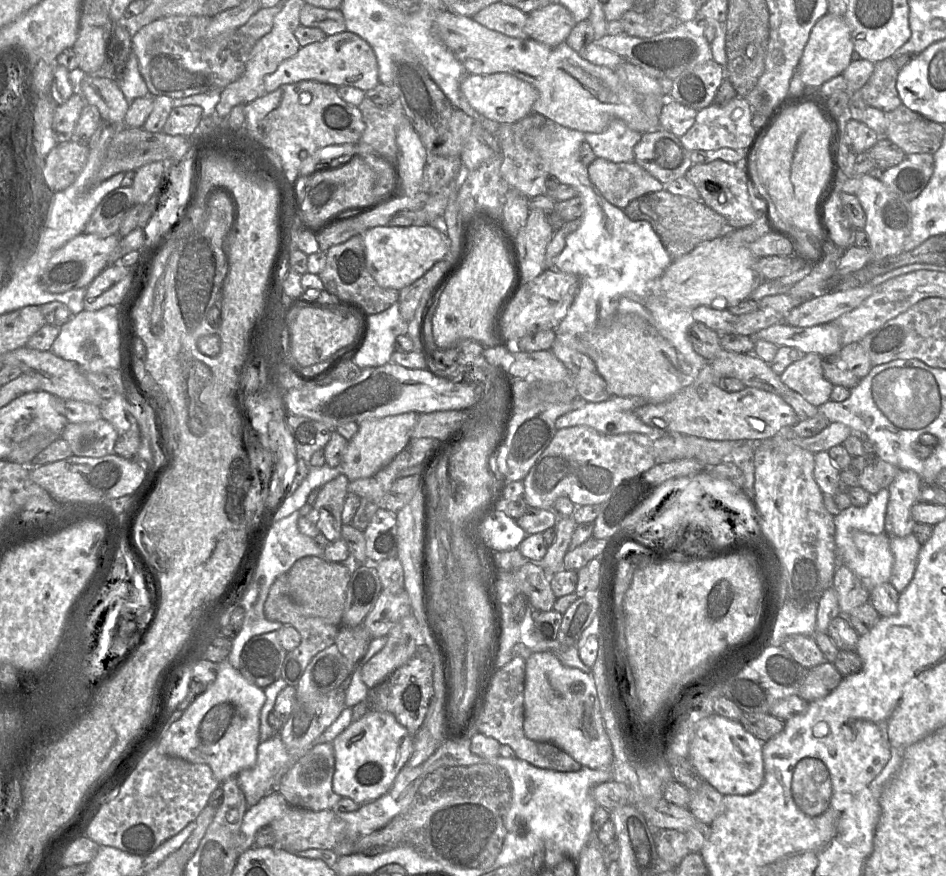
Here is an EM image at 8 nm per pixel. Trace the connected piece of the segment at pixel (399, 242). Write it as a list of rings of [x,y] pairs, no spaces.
[[[431,225],[377,226],[362,234],[366,267],[383,288],[402,290],[422,277],[449,250],[449,238]]]

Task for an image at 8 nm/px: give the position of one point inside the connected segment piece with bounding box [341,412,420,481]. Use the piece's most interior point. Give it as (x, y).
(378, 441)

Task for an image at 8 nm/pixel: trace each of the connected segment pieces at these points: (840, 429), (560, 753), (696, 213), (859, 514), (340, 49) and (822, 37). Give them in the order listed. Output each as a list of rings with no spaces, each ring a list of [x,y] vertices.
[[[832,422],[818,434],[802,438],[792,436],[791,441],[798,447],[812,453],[827,451],[833,446],[840,445],[853,433],[852,429],[840,422]]]
[[[515,657],[504,666],[497,668],[486,693],[483,708],[474,721],[477,731],[496,739],[500,744],[510,746],[517,758],[536,767],[559,772],[580,770],[583,766],[556,745],[534,741],[525,735],[523,730],[525,665],[525,659]]]
[[[666,188],[631,201],[623,211],[631,220],[650,223],[672,261],[689,253],[699,243],[718,238],[728,228],[725,218],[703,201],[671,194]]]
[[[883,488],[871,495],[865,506],[851,505],[834,516],[837,567],[839,566],[839,550],[848,543],[848,536],[851,536],[853,532],[861,531],[875,535],[885,532],[888,501],[889,491]]]
[[[347,30],[300,47],[294,56],[284,60],[272,74],[265,77],[264,91],[270,93],[282,85],[303,80],[314,80],[336,87],[352,86],[363,91],[380,83],[373,49],[364,39]]]
[[[827,13],[822,16],[812,28],[804,52],[798,65],[798,73],[806,88],[806,93],[814,93],[817,88],[828,80],[841,75],[849,66],[854,45],[850,29],[844,17]]]

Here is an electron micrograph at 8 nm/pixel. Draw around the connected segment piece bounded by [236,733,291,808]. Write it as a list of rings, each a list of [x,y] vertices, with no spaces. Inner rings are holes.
[[[279,733],[260,742],[253,767],[242,770],[236,777],[248,808],[257,804],[277,786],[283,774],[291,766],[291,756]]]

